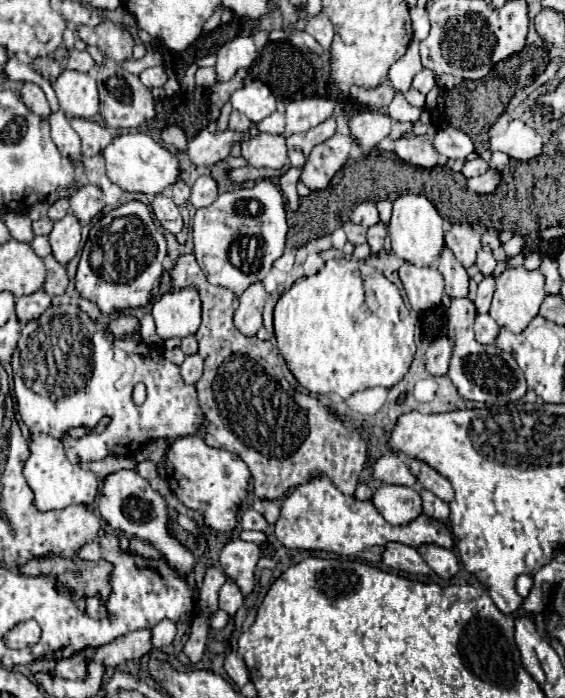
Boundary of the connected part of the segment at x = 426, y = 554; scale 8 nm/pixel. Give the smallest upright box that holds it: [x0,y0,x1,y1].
[418,544,458,578]

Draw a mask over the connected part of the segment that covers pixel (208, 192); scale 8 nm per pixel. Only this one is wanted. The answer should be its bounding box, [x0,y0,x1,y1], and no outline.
[190,176,218,208]

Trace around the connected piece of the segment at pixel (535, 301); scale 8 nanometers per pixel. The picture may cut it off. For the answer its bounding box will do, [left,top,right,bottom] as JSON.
[490,266,546,332]

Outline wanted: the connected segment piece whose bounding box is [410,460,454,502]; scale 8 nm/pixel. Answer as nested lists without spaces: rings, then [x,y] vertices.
[[[410,460],[410,470],[418,478],[418,482],[422,484],[424,490],[436,494],[444,502],[450,502],[454,498],[452,484],[444,476],[440,476],[434,468],[430,468],[428,464],[424,464],[420,460]]]

